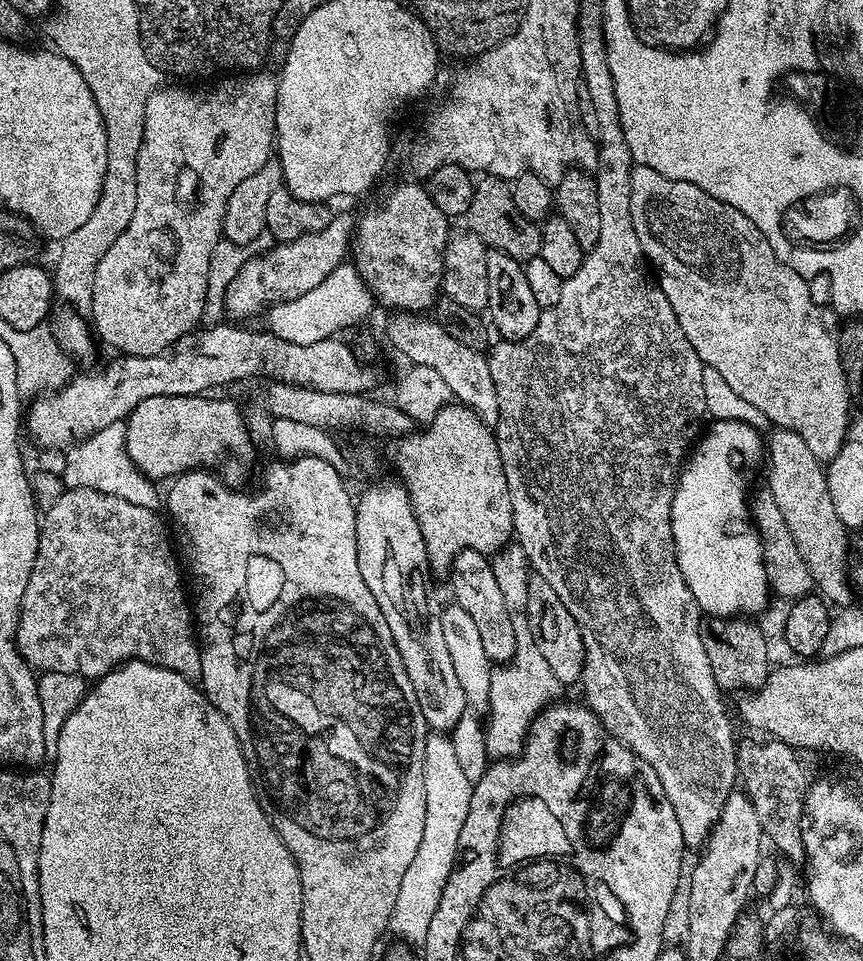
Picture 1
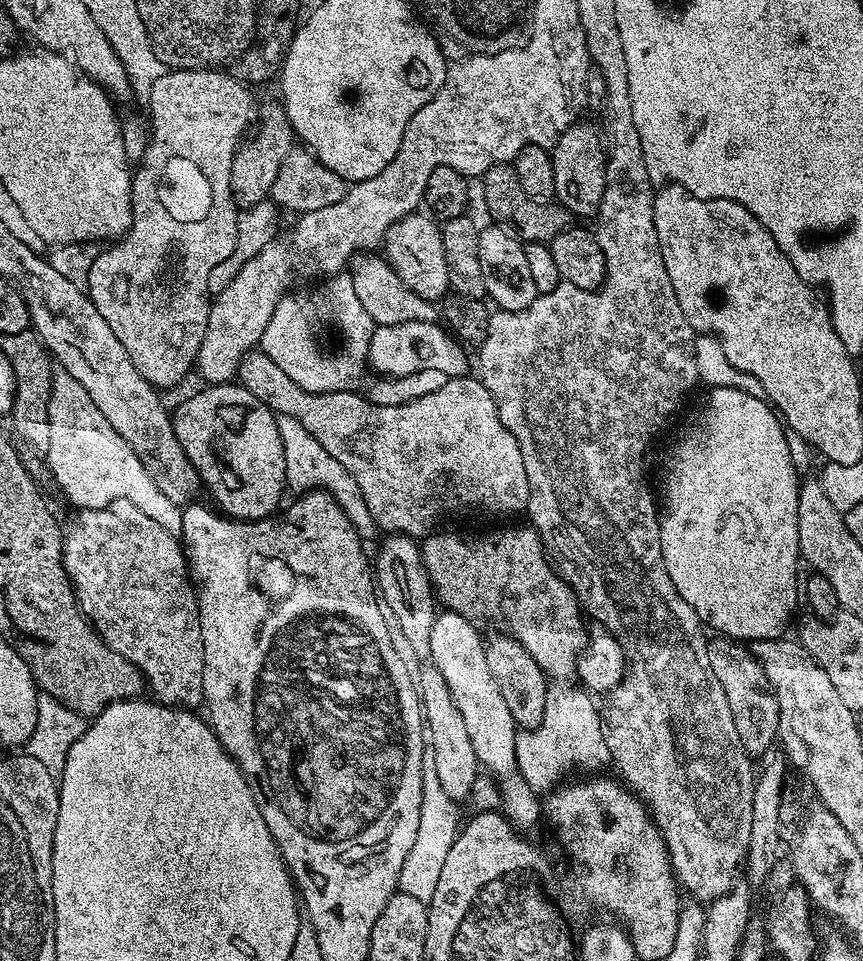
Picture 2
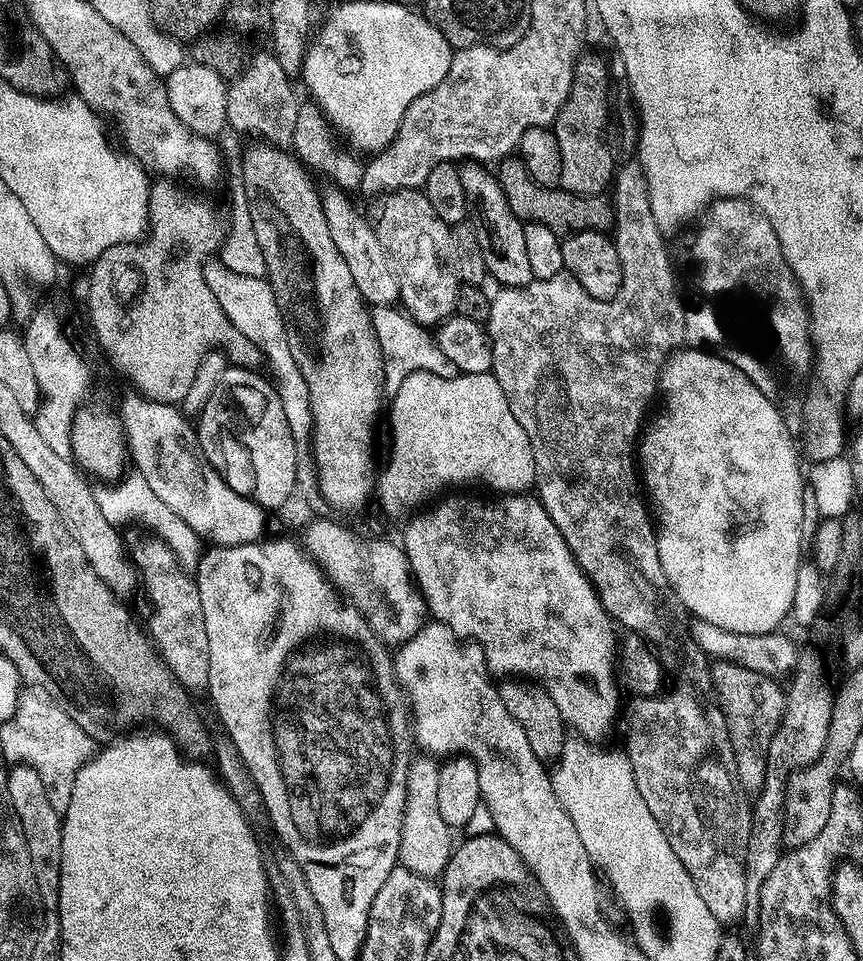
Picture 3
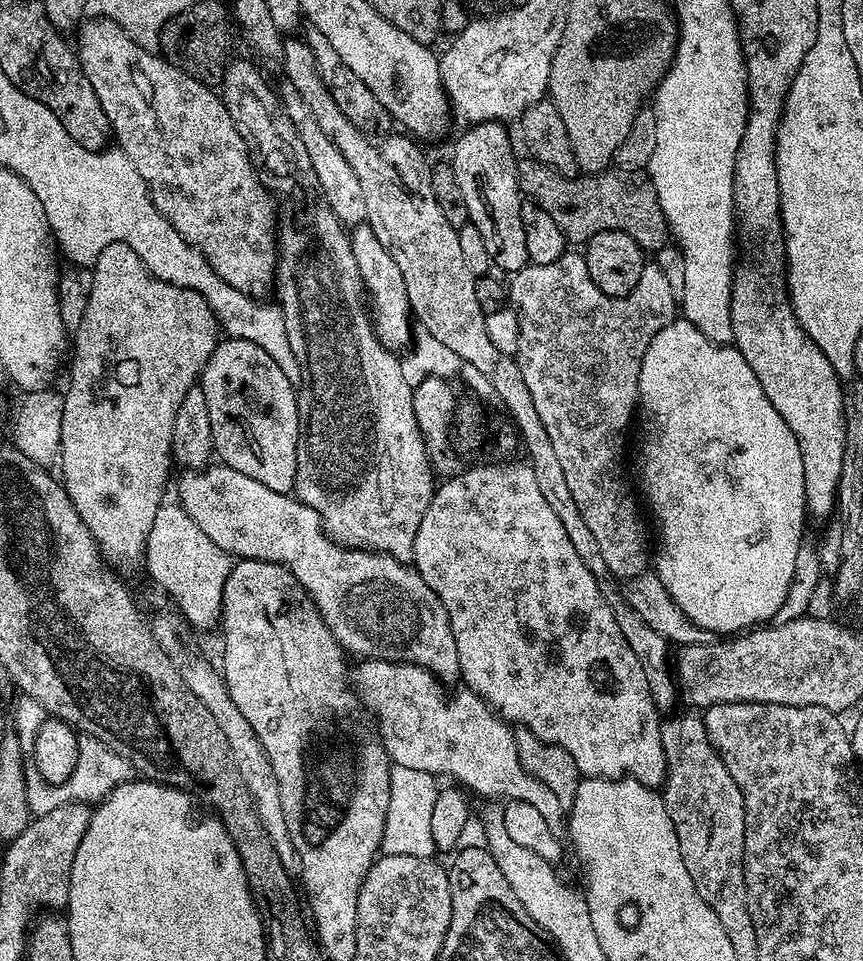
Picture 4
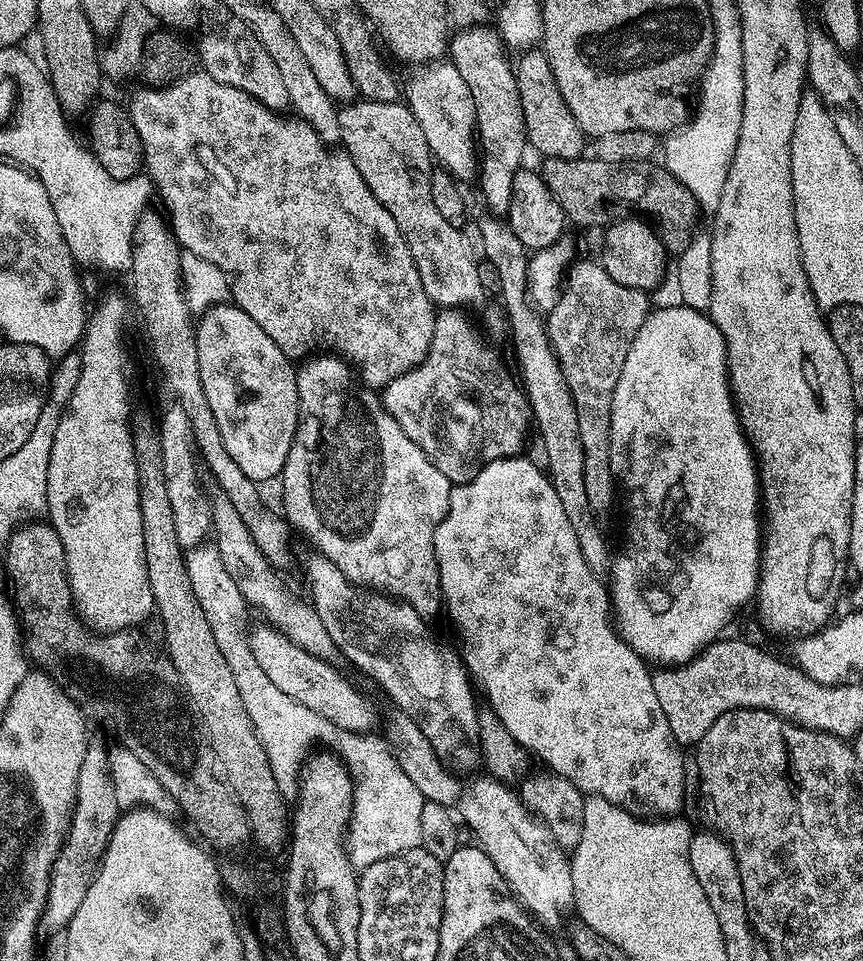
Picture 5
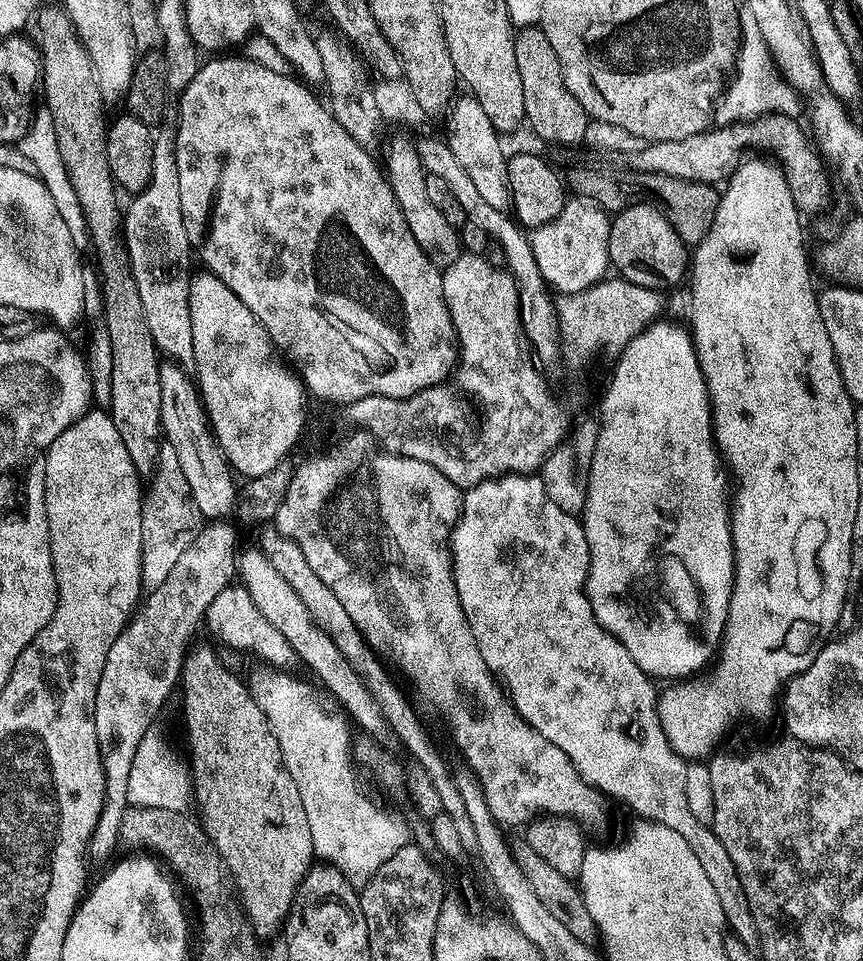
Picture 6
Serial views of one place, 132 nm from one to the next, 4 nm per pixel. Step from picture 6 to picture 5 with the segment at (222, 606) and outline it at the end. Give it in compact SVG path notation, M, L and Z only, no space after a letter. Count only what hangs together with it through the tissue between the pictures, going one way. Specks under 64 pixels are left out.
M263 626L250 632L248 636L248 649L254 654L258 666L282 690L282 694L290 694L294 702L302 702L306 710L314 710L314 714L322 714L330 722L334 722L339 728L344 728L347 732L361 732L364 734L364 726L370 726L370 714L360 702L358 694L330 670L330 666L324 666L323 662L316 662L315 658L310 658L310 652L302 650L290 638L286 638L282 632L271 626Z

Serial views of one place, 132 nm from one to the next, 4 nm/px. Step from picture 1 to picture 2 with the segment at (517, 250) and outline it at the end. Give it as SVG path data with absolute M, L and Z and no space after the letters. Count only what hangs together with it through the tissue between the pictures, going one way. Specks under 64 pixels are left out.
M511 163L495 164L486 170L484 183L484 204L491 219L501 226L507 226L515 235L528 244L548 244L558 234L562 234L573 223L574 217L563 206L547 200L535 200L522 190L518 174Z

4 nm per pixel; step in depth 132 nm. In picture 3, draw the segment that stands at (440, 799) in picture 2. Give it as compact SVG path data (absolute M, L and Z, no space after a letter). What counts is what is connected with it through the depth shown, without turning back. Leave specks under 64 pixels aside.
M427 754L417 755L410 762L406 778L406 810L402 818L402 842L398 846L399 867L419 876L436 878L443 873L454 851L453 829L442 822L438 810L438 774L440 764Z

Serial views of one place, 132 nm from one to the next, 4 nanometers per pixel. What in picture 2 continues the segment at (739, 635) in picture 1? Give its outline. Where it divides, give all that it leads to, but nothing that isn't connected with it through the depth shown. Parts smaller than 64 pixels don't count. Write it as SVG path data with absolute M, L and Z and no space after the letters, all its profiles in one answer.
M723 634L715 638L709 639L708 657L714 670L714 678L718 678L718 682L722 682L722 690L726 690L726 698L730 702L730 714L734 714L734 730L738 730L738 738L749 756L763 757L778 740L776 731L780 711L776 696L772 693L772 689L763 683L756 684L760 664L753 656L751 647Z

